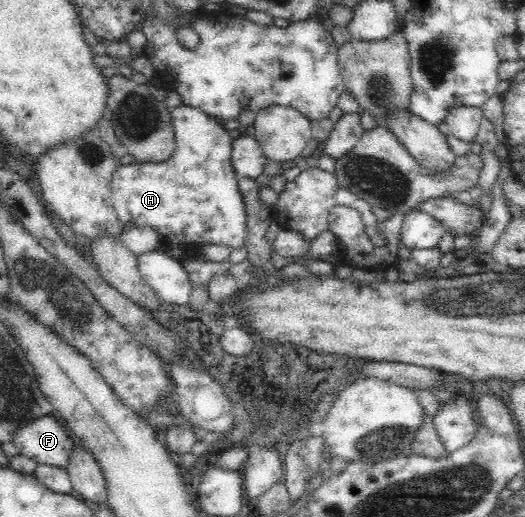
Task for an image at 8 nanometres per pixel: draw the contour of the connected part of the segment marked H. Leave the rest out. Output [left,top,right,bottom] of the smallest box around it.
[111,105,248,250]

